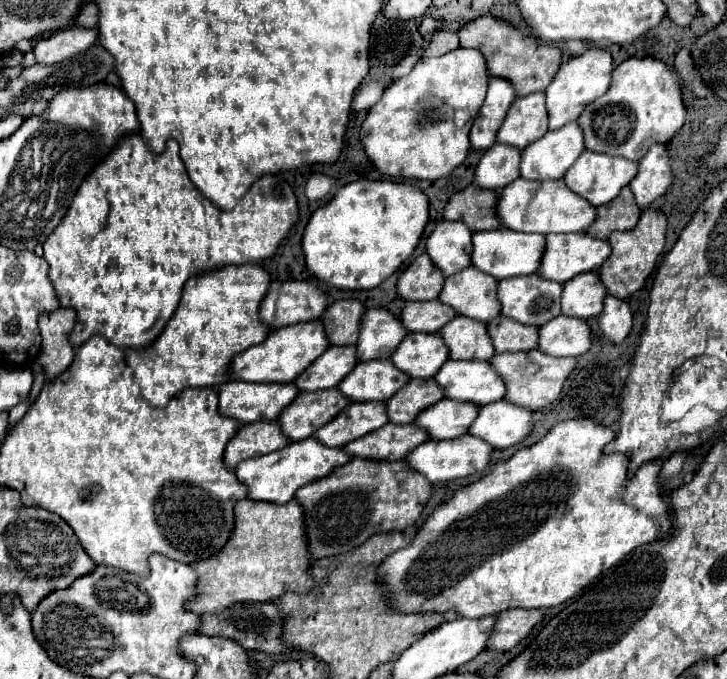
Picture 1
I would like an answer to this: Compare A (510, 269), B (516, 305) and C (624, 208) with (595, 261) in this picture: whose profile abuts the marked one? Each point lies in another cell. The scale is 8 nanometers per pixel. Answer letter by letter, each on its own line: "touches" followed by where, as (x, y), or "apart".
A: touches (542, 253)
B: touches (549, 279)
C: touches (595, 237)

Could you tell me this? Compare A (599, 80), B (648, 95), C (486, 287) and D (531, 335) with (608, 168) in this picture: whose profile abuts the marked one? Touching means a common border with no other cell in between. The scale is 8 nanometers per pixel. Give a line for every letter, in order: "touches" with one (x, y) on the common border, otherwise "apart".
A: apart
B: touches (612, 155)
C: apart
D: apart

